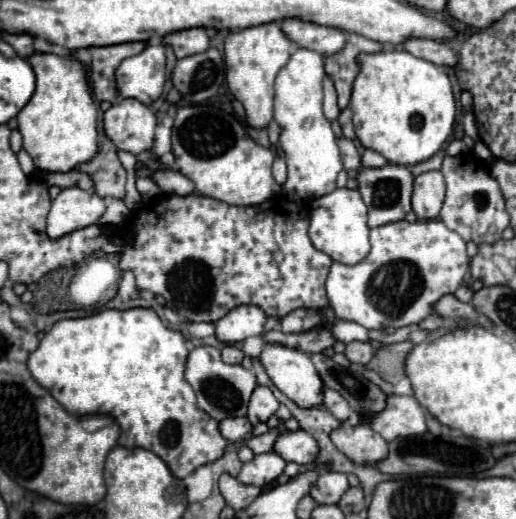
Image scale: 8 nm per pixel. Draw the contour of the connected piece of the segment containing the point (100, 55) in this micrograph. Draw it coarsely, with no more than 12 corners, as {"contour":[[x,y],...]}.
{"contour":[[146,43],[92,47],[90,85],[98,101],[118,101],[114,71]]}

